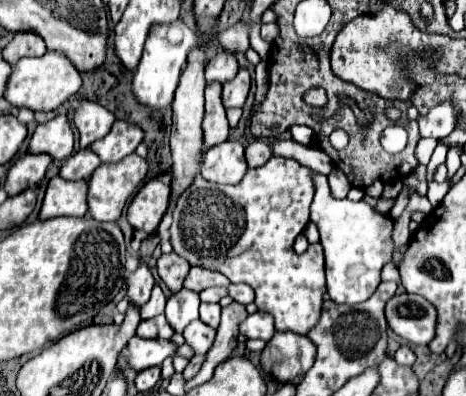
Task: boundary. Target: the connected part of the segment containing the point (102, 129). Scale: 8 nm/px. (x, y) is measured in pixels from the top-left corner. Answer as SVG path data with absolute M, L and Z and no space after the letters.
M83 101L81 107L75 111L75 127L81 135L79 143L81 149L87 149L93 141L105 137L113 125L115 117L101 107L99 103L93 101Z

